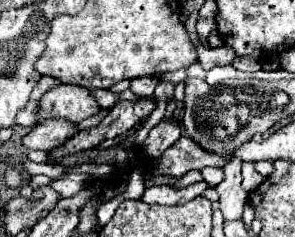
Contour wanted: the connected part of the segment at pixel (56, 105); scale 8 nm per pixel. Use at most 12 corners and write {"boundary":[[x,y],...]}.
{"boundary":[[61,83],[43,95],[39,123],[99,113],[89,87]]}

